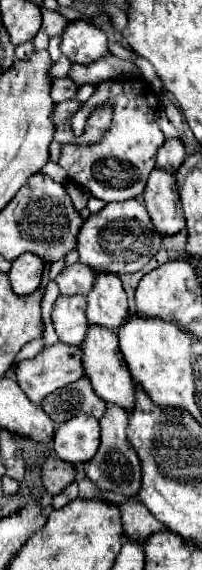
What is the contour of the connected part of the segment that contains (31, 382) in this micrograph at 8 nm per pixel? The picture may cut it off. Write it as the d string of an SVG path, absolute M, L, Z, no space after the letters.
M62 341L54 343L52 347L44 347L34 359L20 361L16 367L16 381L22 387L22 391L28 395L30 401L36 405L42 403L46 395L52 391L78 381L78 377L84 377L84 365L82 365L82 349L78 345L66 345Z

